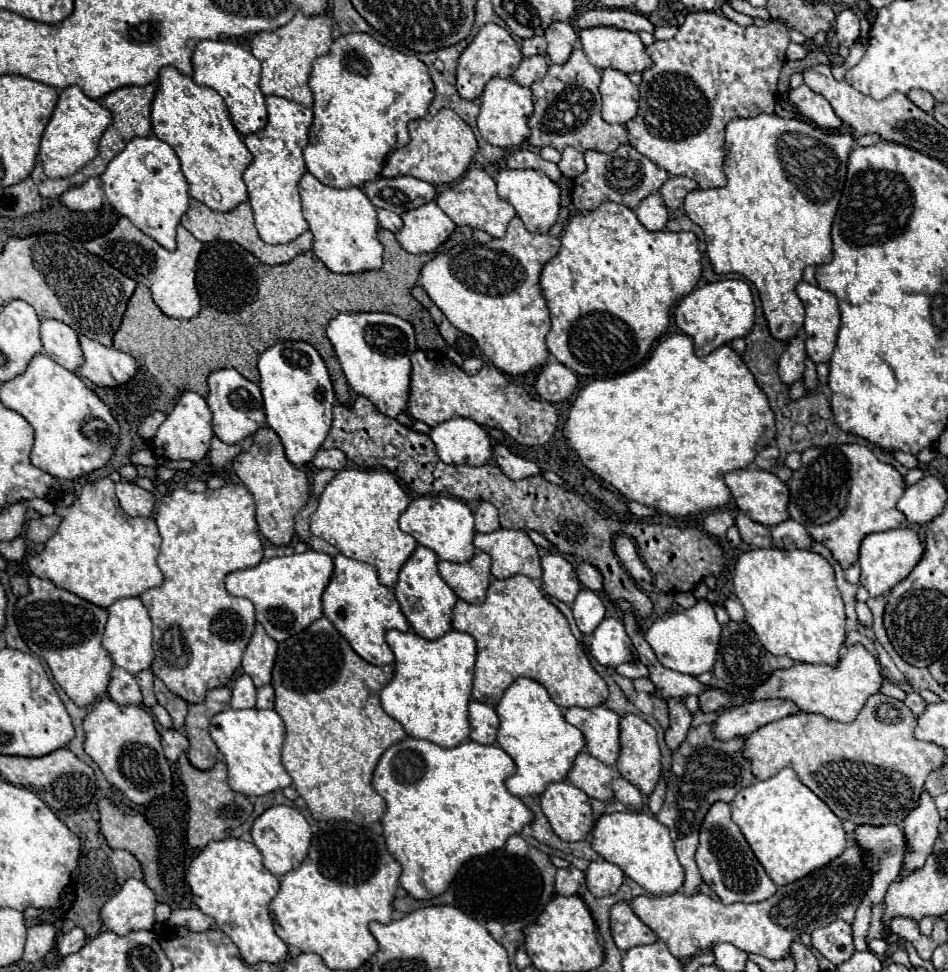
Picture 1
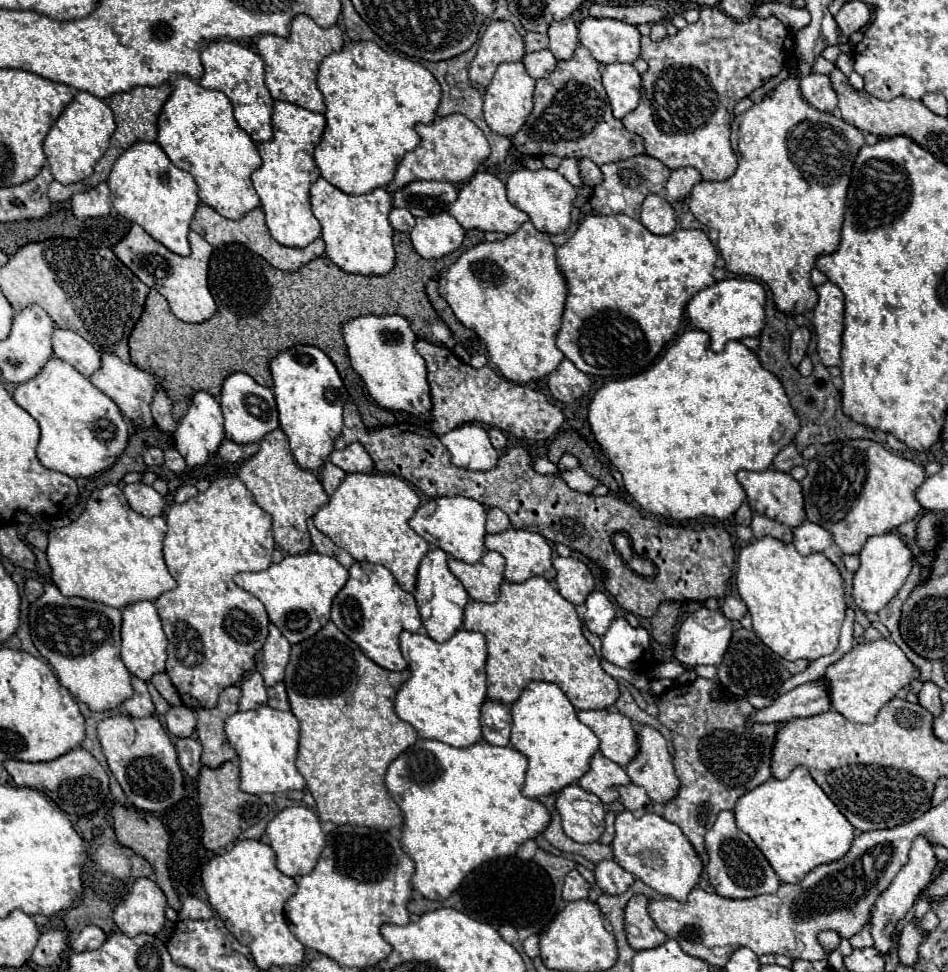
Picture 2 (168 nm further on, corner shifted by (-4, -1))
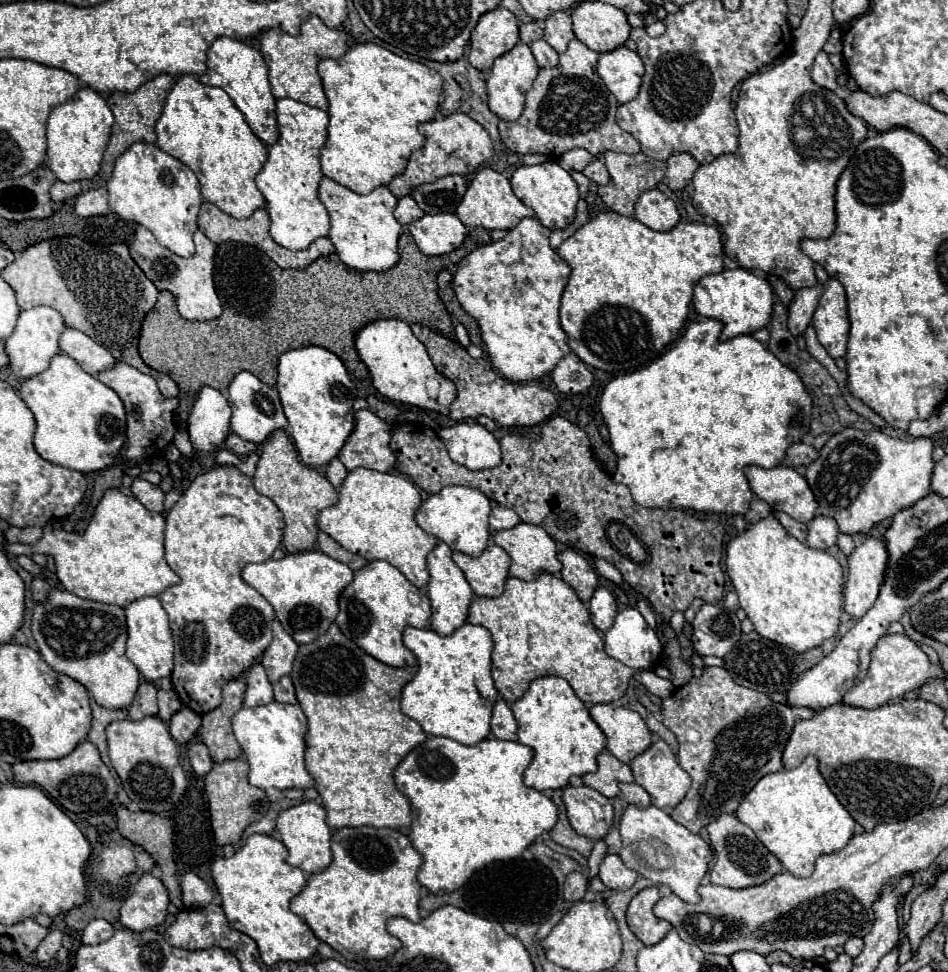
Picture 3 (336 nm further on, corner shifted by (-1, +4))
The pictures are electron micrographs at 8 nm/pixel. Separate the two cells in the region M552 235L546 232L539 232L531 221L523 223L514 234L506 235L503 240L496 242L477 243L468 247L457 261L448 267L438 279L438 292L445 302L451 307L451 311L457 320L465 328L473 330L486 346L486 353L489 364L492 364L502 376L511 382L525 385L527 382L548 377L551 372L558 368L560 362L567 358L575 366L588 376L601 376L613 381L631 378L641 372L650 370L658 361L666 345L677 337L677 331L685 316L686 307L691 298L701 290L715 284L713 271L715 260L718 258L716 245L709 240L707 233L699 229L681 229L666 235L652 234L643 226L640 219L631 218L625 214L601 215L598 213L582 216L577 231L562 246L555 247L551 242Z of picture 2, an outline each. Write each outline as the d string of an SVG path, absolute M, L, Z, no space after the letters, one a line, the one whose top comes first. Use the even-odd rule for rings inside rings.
M598 213L582 216L579 221L577 231L562 246L556 247L556 261L561 274L565 277L567 285L567 298L564 305L562 323L557 332L556 346L563 353L564 358L573 362L575 366L588 376L601 376L602 378L613 381L631 378L641 372L650 370L654 363L658 361L666 345L677 337L677 331L685 316L686 307L691 298L701 290L709 288L715 284L713 271L715 260L718 258L716 245L709 240L707 233L699 229L681 229L677 226L676 230L666 235L652 234L643 226L640 219L631 218L625 214L601 215Z
M531 221L525 222L514 234L506 235L506 238L503 240L496 242L484 241L472 247L468 247L468 249L459 256L457 261L451 264L451 266L437 278L439 295L449 304L457 320L459 320L465 328L473 330L473 332L477 334L477 337L484 342L489 364L496 367L502 376L505 376L505 378L508 378L511 382L516 382L516 384L525 385L531 380L548 377L551 372L558 368L560 362L564 360L563 353L560 352L559 348L556 346L556 336L562 323L564 305L567 298L567 285L565 283L565 277L563 277L563 274L561 274L557 266L556 247L553 245L553 242L551 242L551 238L552 235L537 231Z

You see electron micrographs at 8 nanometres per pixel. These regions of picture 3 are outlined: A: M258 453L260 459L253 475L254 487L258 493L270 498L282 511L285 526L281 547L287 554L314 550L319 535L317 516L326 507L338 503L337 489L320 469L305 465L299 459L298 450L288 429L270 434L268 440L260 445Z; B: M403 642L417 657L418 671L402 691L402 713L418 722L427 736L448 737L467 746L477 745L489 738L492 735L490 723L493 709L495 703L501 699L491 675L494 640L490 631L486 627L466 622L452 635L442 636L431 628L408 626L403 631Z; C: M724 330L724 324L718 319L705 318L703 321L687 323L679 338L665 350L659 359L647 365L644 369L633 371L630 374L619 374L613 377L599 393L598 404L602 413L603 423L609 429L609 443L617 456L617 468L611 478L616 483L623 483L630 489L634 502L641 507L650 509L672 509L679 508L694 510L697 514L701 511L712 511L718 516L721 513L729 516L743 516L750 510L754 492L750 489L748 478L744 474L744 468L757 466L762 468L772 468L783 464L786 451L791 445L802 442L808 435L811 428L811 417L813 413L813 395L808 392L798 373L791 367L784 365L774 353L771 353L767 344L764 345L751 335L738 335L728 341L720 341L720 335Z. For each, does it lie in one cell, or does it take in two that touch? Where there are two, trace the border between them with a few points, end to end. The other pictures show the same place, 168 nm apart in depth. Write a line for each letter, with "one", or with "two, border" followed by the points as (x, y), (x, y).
A: one
B: one
C: one

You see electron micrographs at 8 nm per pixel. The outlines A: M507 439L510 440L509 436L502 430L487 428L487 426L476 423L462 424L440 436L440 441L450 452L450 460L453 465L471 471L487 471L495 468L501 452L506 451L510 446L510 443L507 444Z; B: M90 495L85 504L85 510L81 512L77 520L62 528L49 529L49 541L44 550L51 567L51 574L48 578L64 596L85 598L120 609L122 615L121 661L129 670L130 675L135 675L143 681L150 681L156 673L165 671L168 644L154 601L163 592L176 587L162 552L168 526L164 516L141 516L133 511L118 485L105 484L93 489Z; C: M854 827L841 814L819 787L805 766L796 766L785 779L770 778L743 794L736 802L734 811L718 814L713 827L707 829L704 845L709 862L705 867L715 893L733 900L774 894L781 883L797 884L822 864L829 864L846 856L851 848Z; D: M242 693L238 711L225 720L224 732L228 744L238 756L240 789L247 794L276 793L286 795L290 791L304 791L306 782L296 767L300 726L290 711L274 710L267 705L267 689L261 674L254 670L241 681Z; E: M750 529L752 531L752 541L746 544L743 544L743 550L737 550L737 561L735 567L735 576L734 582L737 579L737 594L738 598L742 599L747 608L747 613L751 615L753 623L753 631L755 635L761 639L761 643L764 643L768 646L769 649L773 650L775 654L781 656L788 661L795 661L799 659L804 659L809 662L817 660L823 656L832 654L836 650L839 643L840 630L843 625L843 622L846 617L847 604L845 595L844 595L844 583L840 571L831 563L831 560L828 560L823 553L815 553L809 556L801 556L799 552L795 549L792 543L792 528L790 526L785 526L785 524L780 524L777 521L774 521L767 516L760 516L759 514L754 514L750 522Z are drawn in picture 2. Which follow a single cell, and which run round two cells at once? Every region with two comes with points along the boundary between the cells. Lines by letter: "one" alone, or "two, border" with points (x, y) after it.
A: two, border (488, 428), (487, 435), (489, 441), (500, 452)
B: two, border (153, 601), (140, 599), (120, 609)
C: two, border (734, 811), (736, 825), (754, 843), (781, 882)
D: two, border (265, 705), (254, 709), (238, 711)
E: two, border (752, 540), (770, 535), (791, 543)

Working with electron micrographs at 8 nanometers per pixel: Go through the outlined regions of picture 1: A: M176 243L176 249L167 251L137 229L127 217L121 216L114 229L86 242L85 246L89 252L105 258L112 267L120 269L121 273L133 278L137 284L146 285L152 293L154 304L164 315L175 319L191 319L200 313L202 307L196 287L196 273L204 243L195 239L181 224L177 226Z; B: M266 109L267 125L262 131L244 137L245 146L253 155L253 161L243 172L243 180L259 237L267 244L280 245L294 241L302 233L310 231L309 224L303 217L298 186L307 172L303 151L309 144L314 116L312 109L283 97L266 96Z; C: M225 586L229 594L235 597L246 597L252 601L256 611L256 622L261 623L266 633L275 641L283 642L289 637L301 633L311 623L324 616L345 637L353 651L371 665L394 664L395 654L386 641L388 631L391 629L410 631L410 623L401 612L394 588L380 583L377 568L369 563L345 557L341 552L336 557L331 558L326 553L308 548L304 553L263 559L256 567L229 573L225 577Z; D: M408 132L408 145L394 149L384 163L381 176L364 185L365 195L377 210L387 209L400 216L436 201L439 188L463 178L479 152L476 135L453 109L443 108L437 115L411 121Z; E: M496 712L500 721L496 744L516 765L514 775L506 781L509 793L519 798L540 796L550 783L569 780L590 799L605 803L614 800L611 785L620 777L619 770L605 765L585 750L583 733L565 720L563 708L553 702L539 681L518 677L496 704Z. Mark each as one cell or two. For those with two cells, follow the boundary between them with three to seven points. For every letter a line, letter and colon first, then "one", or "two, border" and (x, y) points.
A: one
B: one
C: two, border (334, 558), (332, 574), (321, 596), (322, 613), (324, 615)
D: two, border (381, 176), (410, 175), (431, 182), (439, 187)
E: two, border (584, 749), (576, 755), (572, 766), (566, 774), (567, 779)

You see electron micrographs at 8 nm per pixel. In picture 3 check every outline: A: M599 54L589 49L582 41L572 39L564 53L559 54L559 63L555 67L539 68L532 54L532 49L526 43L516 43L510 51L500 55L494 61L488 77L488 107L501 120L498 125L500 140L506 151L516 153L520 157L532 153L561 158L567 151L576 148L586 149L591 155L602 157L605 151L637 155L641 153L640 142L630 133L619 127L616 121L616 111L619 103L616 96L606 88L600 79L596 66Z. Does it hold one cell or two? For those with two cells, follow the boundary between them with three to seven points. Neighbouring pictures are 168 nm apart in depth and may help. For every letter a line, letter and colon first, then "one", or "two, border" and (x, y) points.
A: two, border (539, 68), (531, 86), (524, 94), (524, 105), (519, 115), (514, 120), (501, 120)

